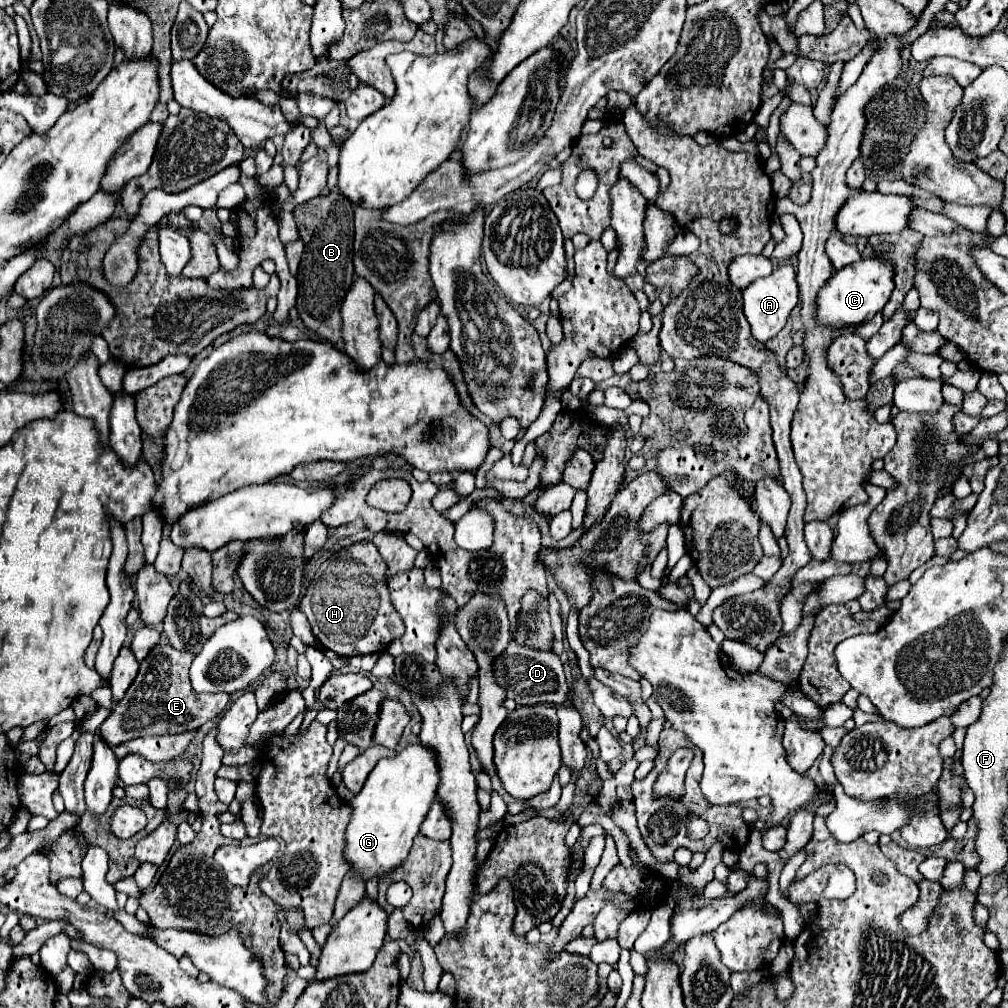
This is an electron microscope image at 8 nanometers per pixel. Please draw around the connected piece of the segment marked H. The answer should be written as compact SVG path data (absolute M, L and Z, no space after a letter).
M358 541L332 555L312 577L312 587L306 589L306 597L300 601L300 609L306 613L314 635L326 649L342 655L380 653L400 633L404 623L390 603L384 573L388 565L380 557L380 551L372 541Z

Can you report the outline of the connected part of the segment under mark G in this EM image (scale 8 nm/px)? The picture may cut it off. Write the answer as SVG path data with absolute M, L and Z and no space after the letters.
M408 743L402 751L398 751L396 757L386 757L376 763L372 773L368 775L368 781L364 783L362 791L350 801L352 805L352 819L346 829L346 849L344 857L346 861L352 861L352 867L362 875L364 881L368 881L372 875L384 877L388 871L392 871L398 863L402 863L412 847L412 839L418 835L420 825L424 817L430 811L432 801L436 799L436 789L440 783L440 765L434 749L422 745L422 743Z

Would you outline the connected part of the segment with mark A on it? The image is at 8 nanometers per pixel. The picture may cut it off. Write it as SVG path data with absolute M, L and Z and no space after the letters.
M788 263L772 271L768 277L756 279L752 285L744 289L744 315L752 327L752 335L766 343L774 335L780 333L780 329L786 325L786 319L790 317L790 311L798 303L798 283L796 283L796 269Z

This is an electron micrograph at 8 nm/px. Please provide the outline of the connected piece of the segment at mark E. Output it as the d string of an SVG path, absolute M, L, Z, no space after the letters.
M158 643L156 649L152 649L152 653L148 653L148 657L140 663L140 671L132 681L132 685L128 687L124 699L114 707L112 715L100 725L98 731L102 739L108 745L116 747L136 737L184 733L222 715L222 711L226 711L230 695L196 693L188 681L188 669L192 661L194 661L192 653L172 649L170 643Z

